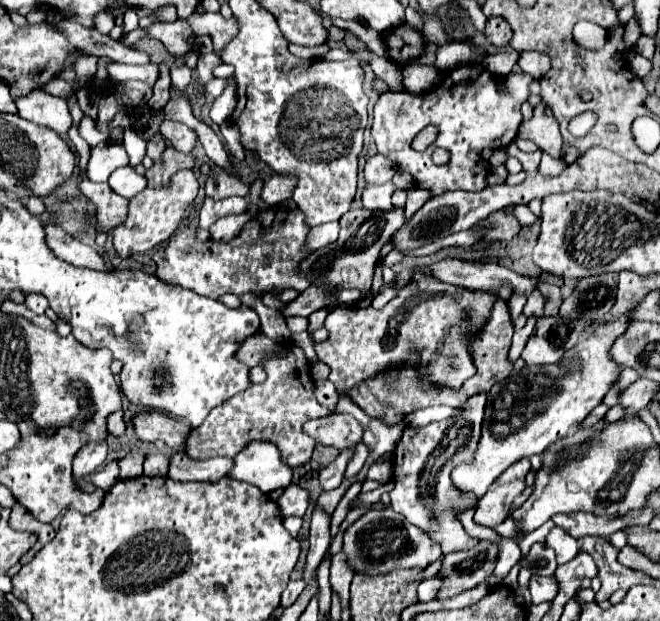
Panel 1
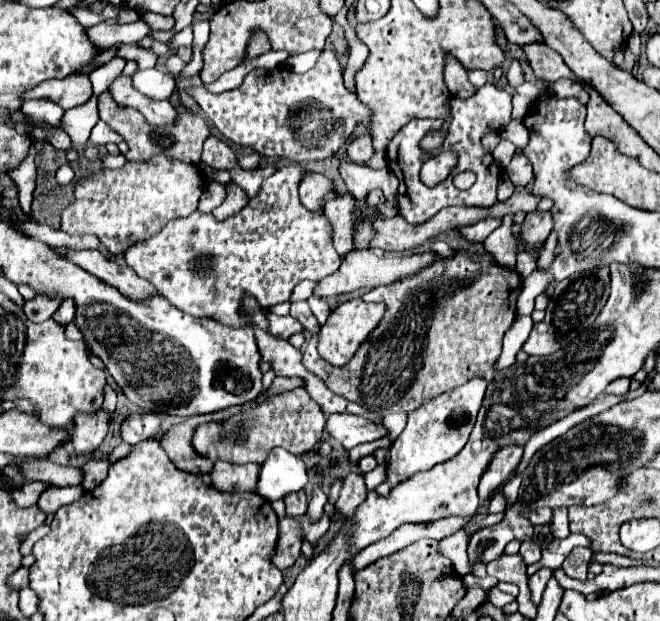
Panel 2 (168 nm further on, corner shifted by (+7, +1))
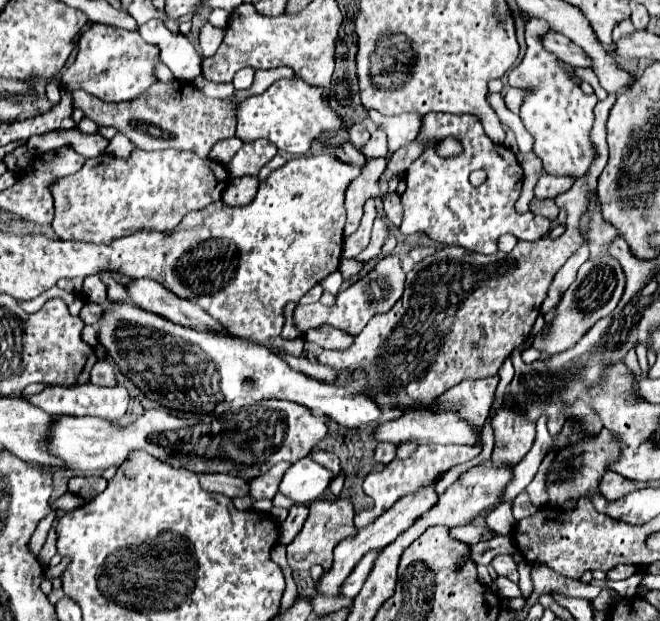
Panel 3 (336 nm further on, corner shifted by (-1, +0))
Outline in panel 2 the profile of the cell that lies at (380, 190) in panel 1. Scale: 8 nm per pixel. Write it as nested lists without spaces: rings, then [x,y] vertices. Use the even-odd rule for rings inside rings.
[[[349,159],[341,161],[341,175],[347,183],[347,189],[355,199],[365,199],[373,189],[381,189],[383,195],[389,203],[397,201],[397,189],[399,180],[395,173],[387,167],[383,169],[371,169],[363,165],[355,165]]]

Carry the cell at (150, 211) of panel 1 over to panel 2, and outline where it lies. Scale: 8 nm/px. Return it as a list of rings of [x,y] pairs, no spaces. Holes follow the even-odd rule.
[[[163,155],[145,163],[127,161],[121,169],[99,171],[77,181],[75,201],[61,213],[61,231],[69,235],[97,235],[109,253],[119,255],[125,253],[133,243],[147,241],[171,219],[185,217],[195,211],[199,193],[203,193],[203,189],[205,177],[195,165],[187,165]]]

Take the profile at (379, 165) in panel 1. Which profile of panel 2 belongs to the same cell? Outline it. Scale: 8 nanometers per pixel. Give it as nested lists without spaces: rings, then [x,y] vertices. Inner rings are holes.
[[[365,135],[365,137],[359,137],[359,139],[353,139],[351,145],[349,145],[349,159],[357,165],[365,165],[371,157],[373,157],[373,145],[371,145],[371,137]]]

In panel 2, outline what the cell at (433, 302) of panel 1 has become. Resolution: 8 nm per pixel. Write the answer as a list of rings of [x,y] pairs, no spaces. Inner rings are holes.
[[[359,297],[337,305],[331,311],[327,323],[319,331],[317,351],[319,351],[321,359],[325,359],[327,363],[333,363],[335,367],[343,367],[357,353],[357,349],[367,341],[367,337],[373,333],[373,329],[381,323],[381,319],[385,315],[385,309],[387,307],[383,303],[367,303]]]

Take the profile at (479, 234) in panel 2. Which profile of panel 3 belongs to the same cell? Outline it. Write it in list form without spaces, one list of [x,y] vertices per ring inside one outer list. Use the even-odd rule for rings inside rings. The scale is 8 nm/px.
[[[429,113],[416,140],[427,140],[429,146],[405,172],[407,192],[401,196],[405,208],[401,224],[403,234],[423,232],[431,240],[447,246],[463,246],[479,254],[495,254],[497,240],[503,234],[513,234],[517,240],[539,240],[551,230],[551,220],[531,212],[519,214],[515,210],[515,202],[521,196],[523,168],[511,150],[493,144],[487,138],[479,118],[471,114]],[[449,136],[459,138],[465,152],[443,160],[437,156],[437,144],[433,142]],[[479,168],[487,172],[487,180],[483,182],[483,188],[471,188],[469,174]]]

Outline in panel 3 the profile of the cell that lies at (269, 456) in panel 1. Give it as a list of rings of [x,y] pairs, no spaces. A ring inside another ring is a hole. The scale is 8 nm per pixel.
[[[303,458],[287,470],[279,490],[297,504],[309,504],[317,500],[331,484],[335,474],[311,458]]]

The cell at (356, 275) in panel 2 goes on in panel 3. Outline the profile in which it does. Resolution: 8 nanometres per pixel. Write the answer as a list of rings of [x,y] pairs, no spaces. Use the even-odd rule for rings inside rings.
[[[343,260],[341,266],[339,266],[339,270],[343,272],[343,278],[345,280],[351,278],[351,276],[355,276],[355,274],[359,274],[361,268],[363,268],[363,264],[361,262],[355,262],[355,260]]]

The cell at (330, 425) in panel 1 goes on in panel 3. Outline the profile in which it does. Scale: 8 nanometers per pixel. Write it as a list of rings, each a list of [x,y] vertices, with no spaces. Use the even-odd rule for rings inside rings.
[[[415,410],[409,412],[405,416],[401,416],[399,420],[387,422],[387,424],[379,424],[375,430],[375,438],[379,442],[389,440],[389,442],[419,442],[419,444],[461,444],[461,446],[475,446],[481,444],[481,430],[473,424],[469,424],[467,420],[459,418],[459,414],[451,414],[451,412],[437,412],[431,414],[427,410]]]

